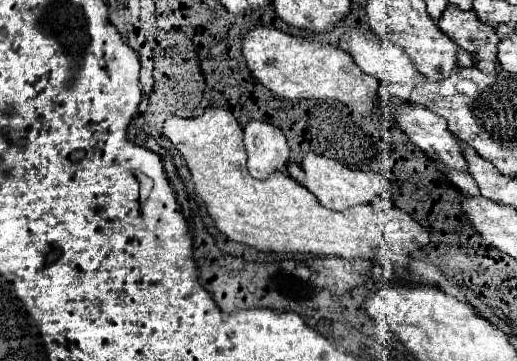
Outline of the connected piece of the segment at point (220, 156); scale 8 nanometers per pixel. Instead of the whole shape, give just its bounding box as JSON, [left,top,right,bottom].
[164,108,428,278]

